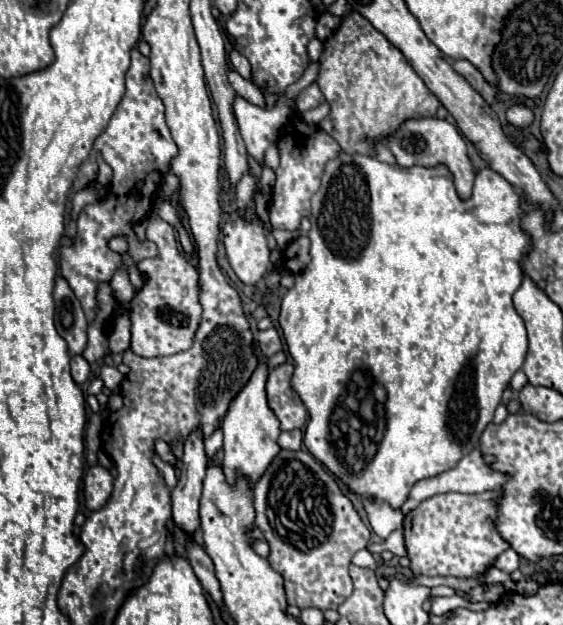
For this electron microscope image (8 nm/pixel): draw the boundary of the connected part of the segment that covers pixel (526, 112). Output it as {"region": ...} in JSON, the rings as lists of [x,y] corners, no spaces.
{"region":[[[515,102],[507,108],[507,120],[519,128],[519,130],[525,130],[533,124],[533,110],[529,106],[525,106],[523,102]]]}

